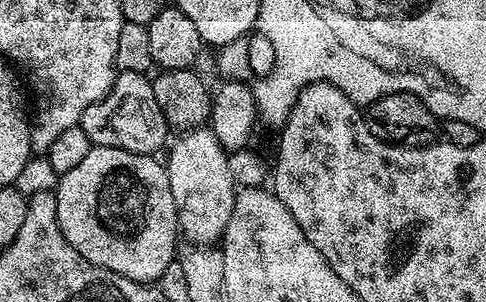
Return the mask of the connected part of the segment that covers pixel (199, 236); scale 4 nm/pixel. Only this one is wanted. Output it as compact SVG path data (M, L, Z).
M209 127L191 128L179 136L182 137L174 145L169 145L170 157L164 160L178 211L178 226L191 245L214 246L221 241L228 218L232 218L236 180L230 169L230 157Z

